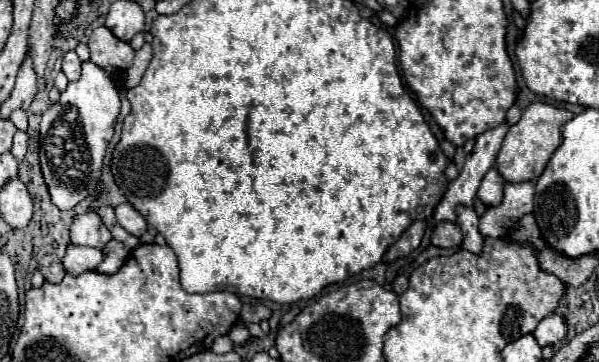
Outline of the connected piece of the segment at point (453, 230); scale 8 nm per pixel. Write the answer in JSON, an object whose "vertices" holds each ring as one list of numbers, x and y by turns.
{"vertices":[[441,222,431,234,431,244,437,248,461,248,463,244,461,228,451,222]]}

